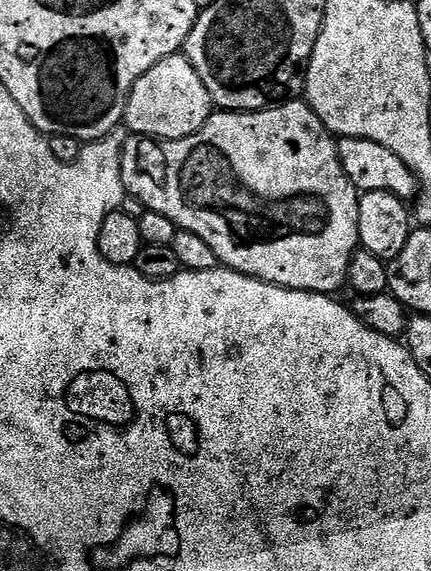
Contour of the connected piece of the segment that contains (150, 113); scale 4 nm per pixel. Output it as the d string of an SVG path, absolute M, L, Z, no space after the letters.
M171 54L163 58L150 72L146 72L134 84L128 97L123 125L133 135L157 140L178 140L198 132L212 117L214 107L202 76L194 72L187 57Z

